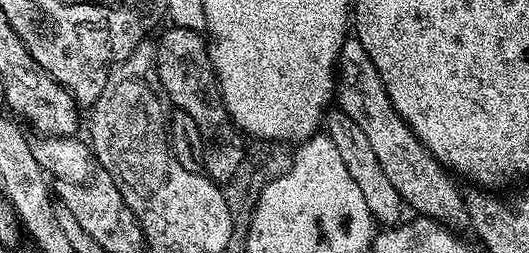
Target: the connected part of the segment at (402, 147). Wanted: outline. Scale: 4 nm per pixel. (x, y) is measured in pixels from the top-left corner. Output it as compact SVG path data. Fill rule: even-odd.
M354 39L344 41L339 52L335 97L338 108L365 131L365 139L373 146L381 171L385 171L389 183L397 187L404 206L408 210L415 209L411 211L418 216L432 217L452 231L466 230L469 224L464 194L450 181L448 170L419 142L405 119L401 119L385 91L385 83L381 83L381 75L377 75L377 67L373 67L373 59L369 59L361 43Z

